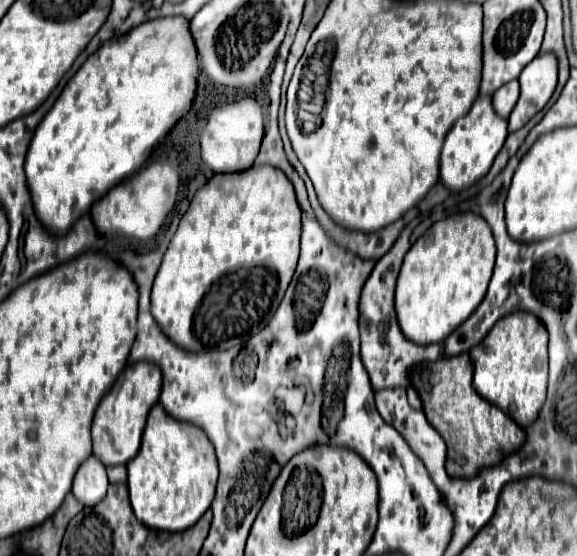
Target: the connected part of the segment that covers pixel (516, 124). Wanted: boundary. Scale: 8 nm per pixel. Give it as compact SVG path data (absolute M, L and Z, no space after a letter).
M554 53L538 55L520 75L520 99L508 117L508 129L518 131L552 97L558 81L558 59Z

